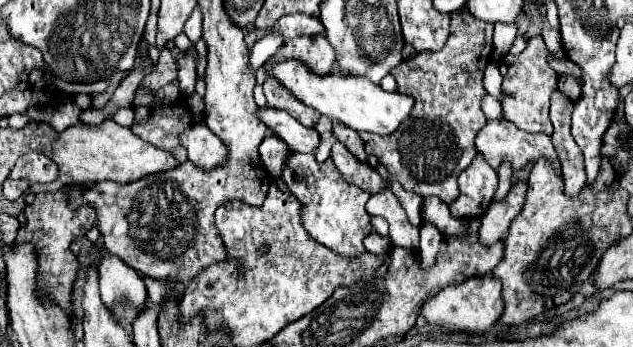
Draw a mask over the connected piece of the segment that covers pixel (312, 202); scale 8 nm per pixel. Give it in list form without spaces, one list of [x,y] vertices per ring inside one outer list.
[[[289,153],[283,163],[281,179],[289,191],[301,203],[301,225],[321,245],[341,253],[343,257],[355,257],[365,251],[363,239],[373,231],[371,217],[365,211],[369,193],[353,183],[347,183],[329,157],[325,163],[317,163],[311,153]]]

